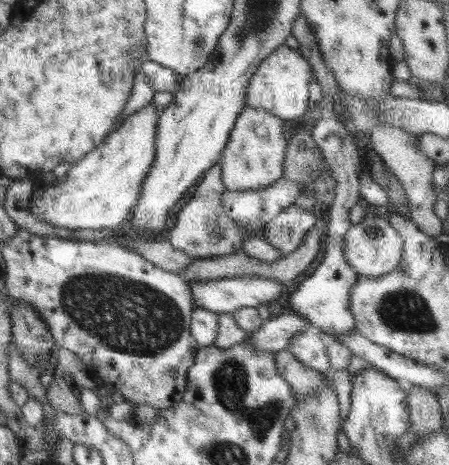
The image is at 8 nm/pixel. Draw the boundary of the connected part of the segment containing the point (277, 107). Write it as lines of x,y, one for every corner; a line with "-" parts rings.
280,45
258,65
246,85
245,108
263,108
282,119
299,119
308,110
308,87
313,76
310,63
298,48

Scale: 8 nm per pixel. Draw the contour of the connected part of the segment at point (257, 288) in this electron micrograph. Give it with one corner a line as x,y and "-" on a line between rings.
263,276
226,277
188,283
195,306
211,310
215,313
231,313
245,306
258,307
260,304
267,305
269,302
275,301
280,296
280,293
285,290
284,282
279,282
275,278
264,278

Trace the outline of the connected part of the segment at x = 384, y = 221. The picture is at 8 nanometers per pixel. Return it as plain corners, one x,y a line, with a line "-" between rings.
380,214
364,215
363,219
359,223
352,225
344,235
343,253
346,262
360,276
379,277
383,274
388,274
398,266
402,256
402,238
400,238
400,235
394,230
394,227
390,226
387,218
382,217

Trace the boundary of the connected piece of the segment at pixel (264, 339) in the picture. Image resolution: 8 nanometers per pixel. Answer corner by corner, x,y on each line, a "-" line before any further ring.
291,310
289,314
284,313
264,321
246,340
254,344
254,349
258,351
288,351
292,335
304,329
311,330
311,324
301,314

